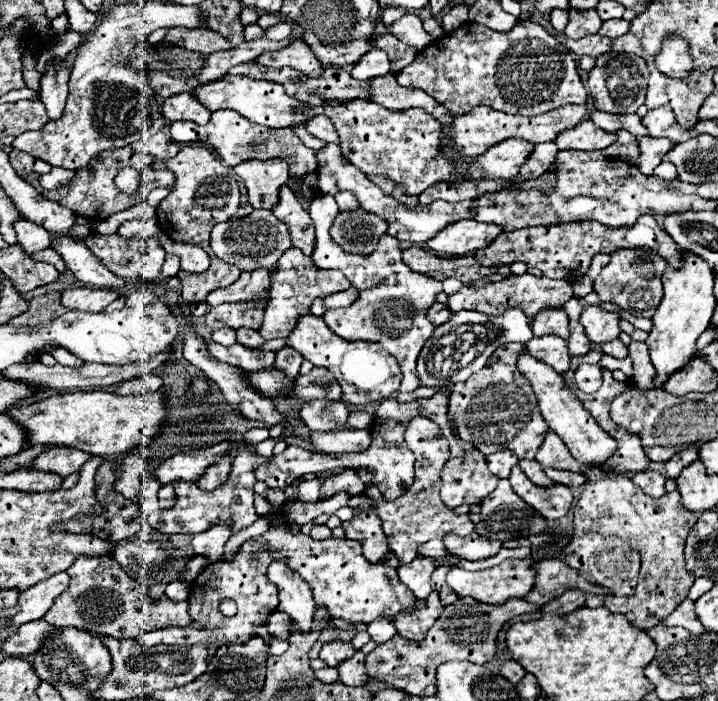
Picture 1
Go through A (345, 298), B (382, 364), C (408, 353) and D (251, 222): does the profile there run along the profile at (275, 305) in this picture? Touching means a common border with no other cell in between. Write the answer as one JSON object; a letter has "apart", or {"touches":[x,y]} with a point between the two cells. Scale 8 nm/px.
{"A":{"touches":[337,291]},"B":{"touches":[295,323]},"C":{"touches":[330,269]},"D":{"touches":[281,256]}}

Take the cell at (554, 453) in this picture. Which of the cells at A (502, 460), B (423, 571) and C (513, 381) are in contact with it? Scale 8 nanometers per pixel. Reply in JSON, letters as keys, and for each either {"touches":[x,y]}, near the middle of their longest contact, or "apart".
{"A":"apart","B":"apart","C":{"touches":[540,444]}}

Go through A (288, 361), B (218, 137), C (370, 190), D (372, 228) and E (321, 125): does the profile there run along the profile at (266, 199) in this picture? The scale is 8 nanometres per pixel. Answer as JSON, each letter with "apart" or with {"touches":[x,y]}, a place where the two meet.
{"A":"apart","B":{"touches":[267,159]},"C":"apart","D":"apart","E":"apart"}

